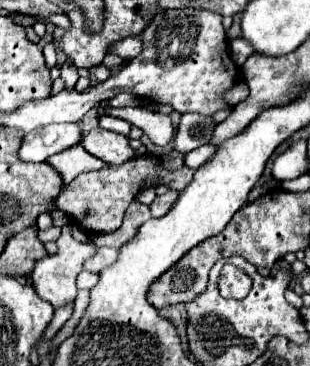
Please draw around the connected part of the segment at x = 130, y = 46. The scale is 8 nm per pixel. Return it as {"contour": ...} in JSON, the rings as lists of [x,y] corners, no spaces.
{"contour":[[[140,37],[120,39],[120,41],[112,43],[112,47],[108,47],[108,53],[120,55],[122,59],[134,59],[140,53]]]}

